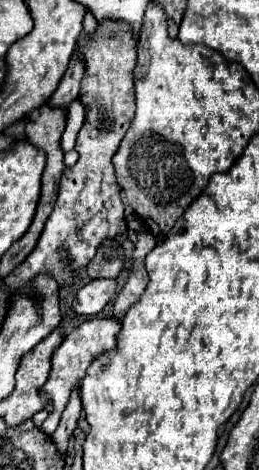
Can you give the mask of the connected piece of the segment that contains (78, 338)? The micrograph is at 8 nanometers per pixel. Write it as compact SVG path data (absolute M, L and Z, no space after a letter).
M109 316L109 318L91 318L91 320L85 320L83 324L79 324L73 332L69 332L63 338L61 346L51 356L51 374L49 374L49 380L43 386L43 392L49 394L49 400L53 404L53 412L49 414L49 418L41 426L43 432L47 432L47 434L55 432L55 428L59 424L59 418L61 418L61 412L63 412L67 400L69 400L71 390L81 384L87 366L95 360L97 354L115 348L115 340L117 340L119 330L121 330L121 322L115 316Z

